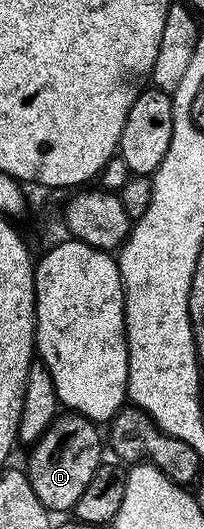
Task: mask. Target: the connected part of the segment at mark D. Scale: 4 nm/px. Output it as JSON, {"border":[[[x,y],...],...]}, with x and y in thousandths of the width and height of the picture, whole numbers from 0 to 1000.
{"border":[[[294,779],[245,809],[225,809],[216,822],[152,837],[127,894],[167,922],[167,938],[186,938],[186,945],[206,945],[245,968],[348,966],[382,938],[402,938],[422,915],[441,915],[441,900],[461,900],[471,887],[500,879],[500,820],[471,813],[485,813],[475,800],[446,798],[436,790],[407,790],[368,779]]]}

